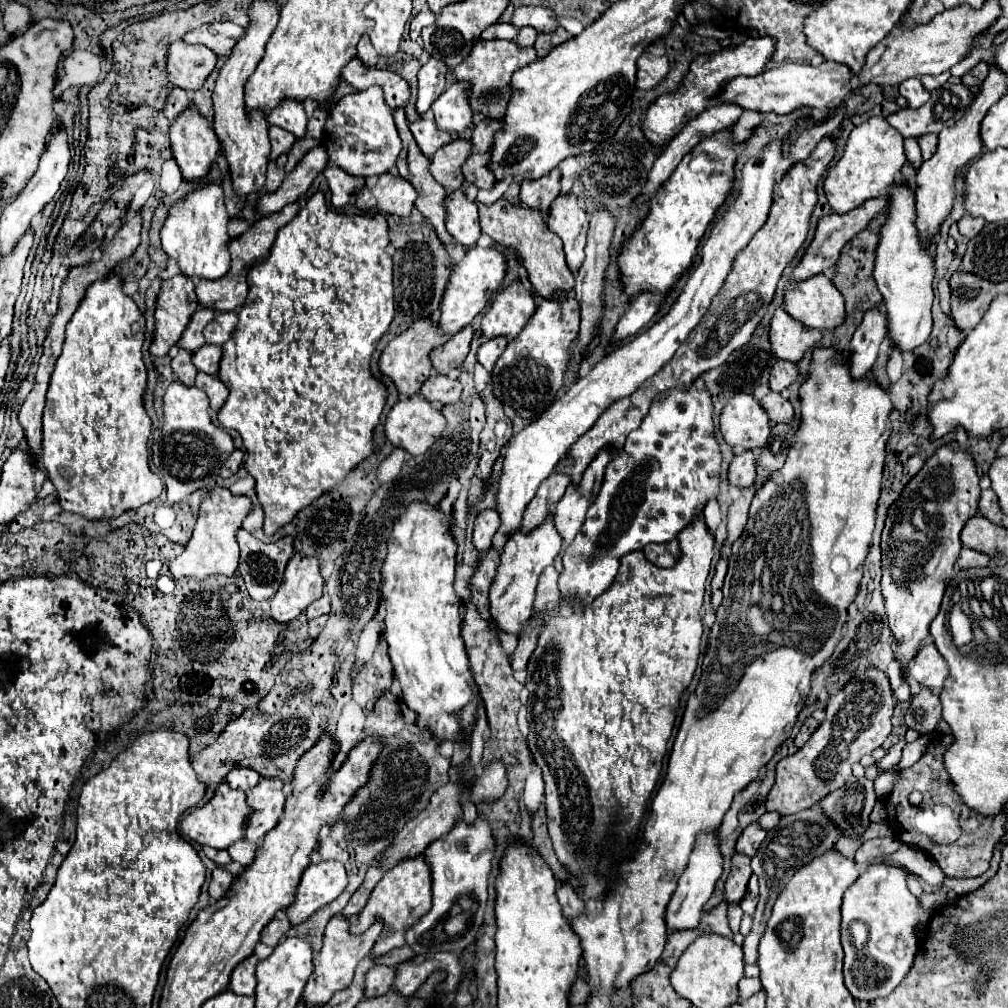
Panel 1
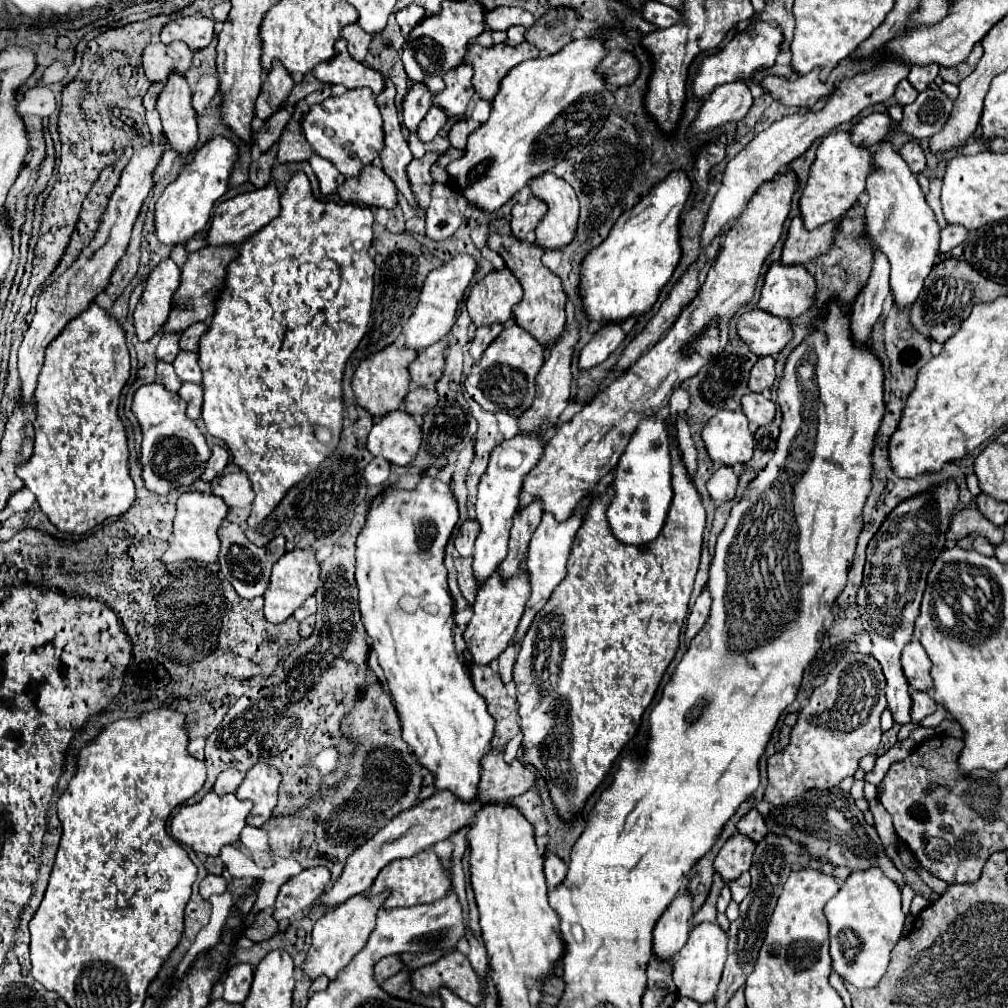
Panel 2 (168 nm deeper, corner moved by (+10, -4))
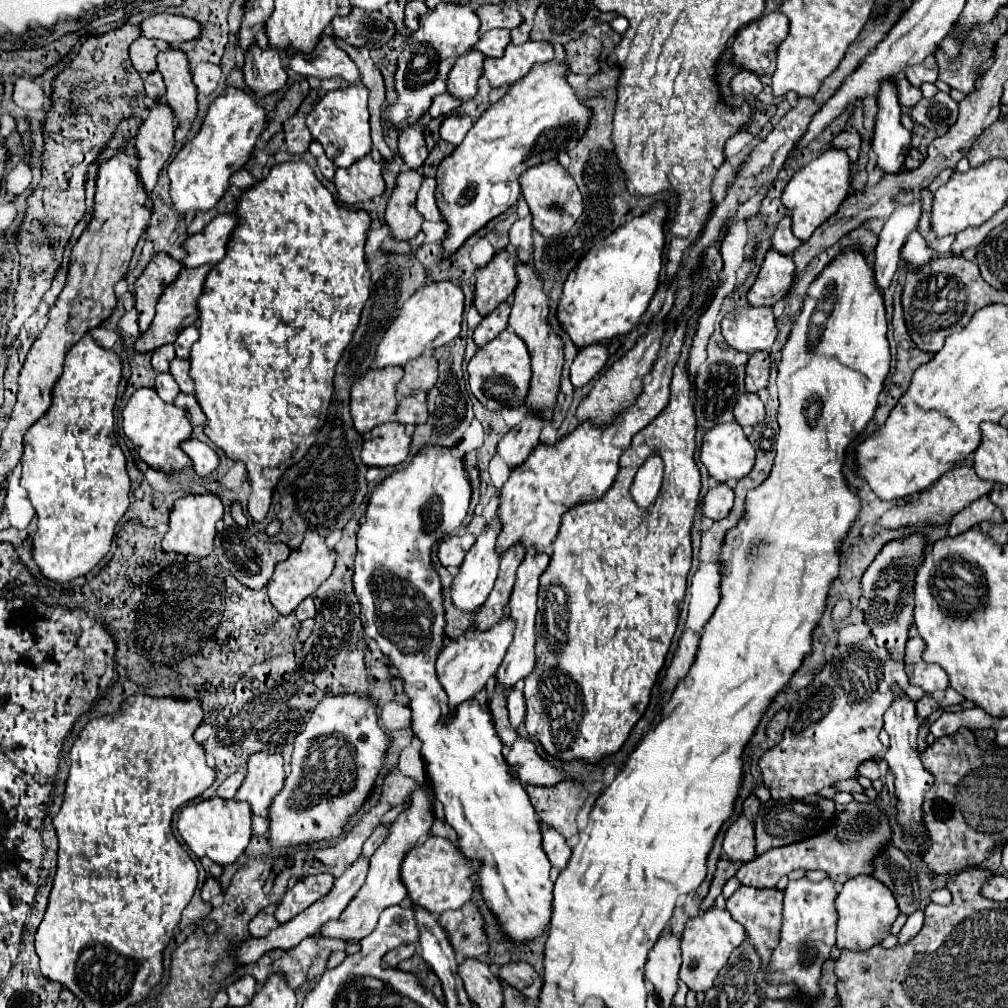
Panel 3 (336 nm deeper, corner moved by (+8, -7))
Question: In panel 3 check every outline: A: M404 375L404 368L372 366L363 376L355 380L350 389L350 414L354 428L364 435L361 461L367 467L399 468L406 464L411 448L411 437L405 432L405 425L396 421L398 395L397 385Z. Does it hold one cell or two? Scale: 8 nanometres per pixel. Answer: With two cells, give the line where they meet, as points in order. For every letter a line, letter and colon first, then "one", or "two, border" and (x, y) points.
A: two, border (395, 421), (379, 423), (364, 435)

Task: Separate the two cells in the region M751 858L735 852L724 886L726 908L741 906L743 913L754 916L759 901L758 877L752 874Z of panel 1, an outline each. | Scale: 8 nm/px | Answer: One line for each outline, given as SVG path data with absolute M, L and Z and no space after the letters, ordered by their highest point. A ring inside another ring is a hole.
M735 852L732 855L732 865L727 873L727 881L724 886L724 902L726 908L738 907L744 901L752 869L750 867L751 858L746 854Z
M752 874L746 891L744 901L740 904L743 913L754 916L759 901L759 888L758 888L758 877Z

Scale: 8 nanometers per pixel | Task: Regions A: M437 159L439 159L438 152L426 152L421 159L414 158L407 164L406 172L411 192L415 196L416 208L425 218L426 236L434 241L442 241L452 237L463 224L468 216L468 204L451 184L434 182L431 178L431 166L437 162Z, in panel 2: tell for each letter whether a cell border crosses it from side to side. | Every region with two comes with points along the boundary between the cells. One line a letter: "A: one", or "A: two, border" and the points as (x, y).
A: two, border (433, 181), (430, 187), (430, 200), (422, 214)

